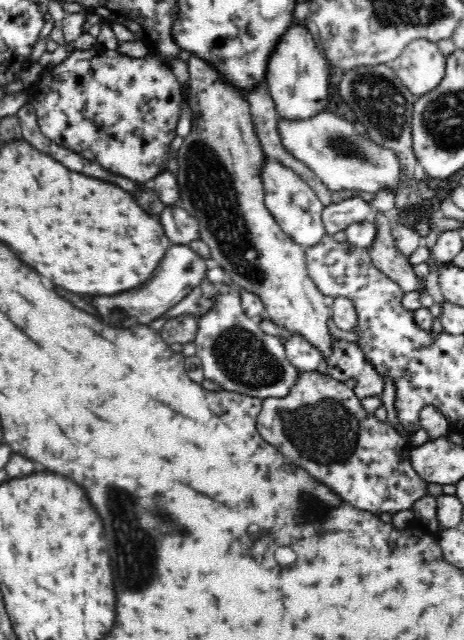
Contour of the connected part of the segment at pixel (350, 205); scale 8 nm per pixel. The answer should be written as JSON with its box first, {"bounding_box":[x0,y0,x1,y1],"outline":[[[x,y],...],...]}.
{"bounding_box":[322,195,373,235],"outline":[[[361,195],[325,206],[322,210],[322,221],[326,227],[326,234],[333,235],[340,230],[345,230],[352,223],[371,219],[373,213],[369,197]]]}

